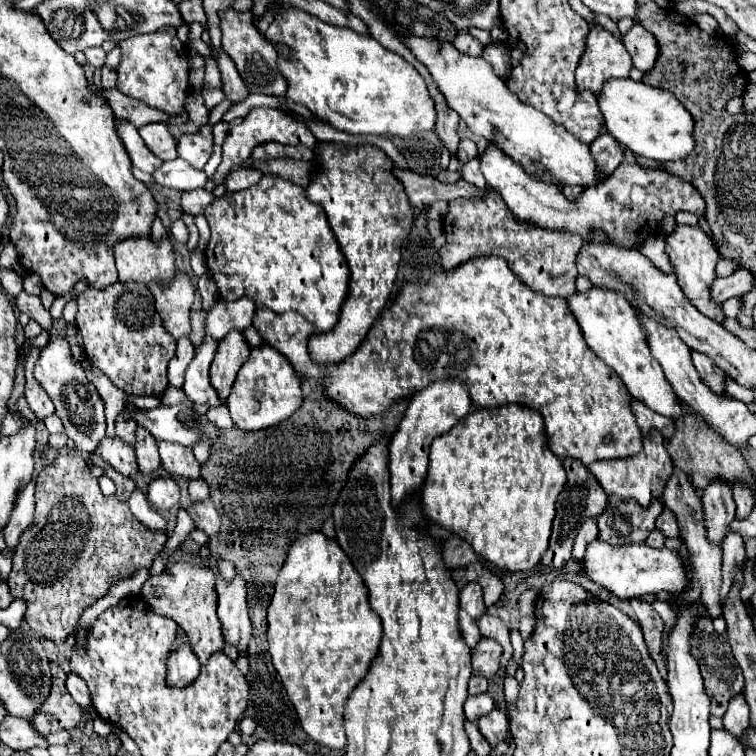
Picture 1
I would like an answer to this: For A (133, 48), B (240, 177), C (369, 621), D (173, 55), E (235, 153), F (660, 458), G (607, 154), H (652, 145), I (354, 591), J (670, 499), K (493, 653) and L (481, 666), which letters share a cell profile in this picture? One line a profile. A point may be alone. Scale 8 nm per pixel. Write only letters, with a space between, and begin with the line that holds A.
A D
B
C I
E
F
G
H
J
K L

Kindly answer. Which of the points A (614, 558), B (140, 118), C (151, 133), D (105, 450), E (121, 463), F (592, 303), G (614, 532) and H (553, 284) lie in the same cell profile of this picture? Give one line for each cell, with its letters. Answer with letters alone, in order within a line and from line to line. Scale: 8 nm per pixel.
A
B
C
D E
F
G
H

